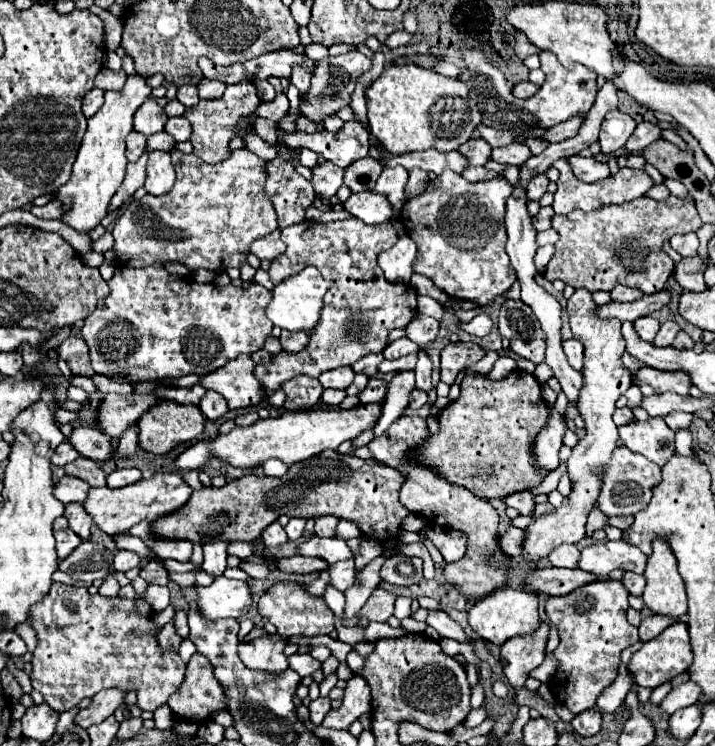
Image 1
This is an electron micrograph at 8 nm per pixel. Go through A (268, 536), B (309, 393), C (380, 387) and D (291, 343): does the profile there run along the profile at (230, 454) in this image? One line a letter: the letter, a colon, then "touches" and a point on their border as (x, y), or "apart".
A: apart
B: touches (301, 410)
C: touches (370, 403)
D: apart

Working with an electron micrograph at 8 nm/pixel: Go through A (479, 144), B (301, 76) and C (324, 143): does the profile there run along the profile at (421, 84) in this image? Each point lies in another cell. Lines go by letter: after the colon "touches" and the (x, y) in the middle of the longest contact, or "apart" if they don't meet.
A: touches (463, 143)
B: apart
C: touches (370, 134)

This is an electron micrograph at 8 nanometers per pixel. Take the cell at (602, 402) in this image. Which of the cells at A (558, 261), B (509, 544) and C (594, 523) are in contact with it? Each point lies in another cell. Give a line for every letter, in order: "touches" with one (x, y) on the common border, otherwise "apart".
A: touches (584, 288)
B: touches (522, 543)
C: touches (586, 521)

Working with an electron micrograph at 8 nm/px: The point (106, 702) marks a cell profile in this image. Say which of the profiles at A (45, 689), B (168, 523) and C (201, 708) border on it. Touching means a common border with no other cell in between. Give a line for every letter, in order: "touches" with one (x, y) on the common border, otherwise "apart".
A: touches (109, 688)
B: apart
C: apart

